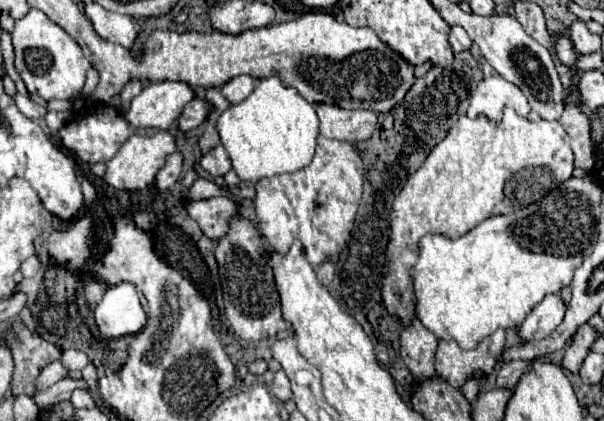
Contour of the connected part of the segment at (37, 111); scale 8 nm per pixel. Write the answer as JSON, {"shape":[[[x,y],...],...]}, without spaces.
{"shape":[[[16,92],[16,106],[20,108],[20,112],[22,112],[24,116],[28,116],[28,118],[32,118],[32,120],[38,120],[38,118],[44,118],[44,116],[46,116],[46,108],[44,108],[44,106],[32,102],[28,96],[24,96],[24,94],[20,94],[20,92]]]}

